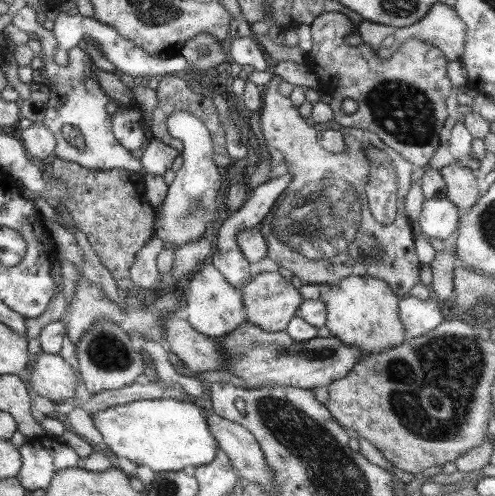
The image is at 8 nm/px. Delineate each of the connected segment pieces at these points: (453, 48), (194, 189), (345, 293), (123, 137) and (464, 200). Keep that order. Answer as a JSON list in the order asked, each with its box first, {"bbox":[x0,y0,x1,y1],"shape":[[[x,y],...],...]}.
[{"bbox":[393,2,465,61],"shape":[[[436,2],[413,25],[395,28],[393,39],[400,46],[407,39],[415,39],[439,49],[447,61],[458,61],[465,42],[464,22],[452,7]]]},{"bbox":[154,110,224,248],"shape":[[[179,110],[167,118],[166,126],[170,137],[181,143],[179,154],[183,162],[173,182],[168,186],[164,201],[155,209],[154,237],[164,242],[165,246],[175,248],[200,237],[210,228],[210,222],[217,216],[217,212],[224,212],[215,201],[221,186],[222,171],[212,161],[210,132],[195,116],[185,110]]]},{"bbox":[300,274,403,354],"shape":[[[351,274],[335,285],[302,282],[300,293],[306,300],[320,300],[326,306],[325,328],[330,336],[354,346],[360,354],[380,353],[402,344],[403,331],[399,318],[397,295],[383,279]]]},{"bbox":[107,97,147,150],"shape":[[[110,97],[107,98],[117,106],[115,115],[111,116],[113,136],[125,150],[143,150],[143,146],[147,146],[147,122],[144,121],[143,106],[137,102],[117,104]]]},{"bbox":[439,163,477,208],"shape":[[[448,163],[439,165],[439,174],[446,186],[446,197],[457,208],[469,208],[475,204],[477,194],[475,178],[469,168],[459,164]]]}]

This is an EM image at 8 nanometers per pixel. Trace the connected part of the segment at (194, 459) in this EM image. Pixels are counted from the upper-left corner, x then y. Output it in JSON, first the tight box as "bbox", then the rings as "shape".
{"bbox":[90,396,217,473],"shape":[[[165,396],[155,400],[136,400],[127,404],[112,406],[101,412],[90,414],[95,430],[101,434],[104,451],[110,457],[127,458],[139,466],[148,466],[154,473],[177,472],[185,466],[201,466],[214,460],[217,444],[209,434],[205,414],[193,402],[178,401]]]}

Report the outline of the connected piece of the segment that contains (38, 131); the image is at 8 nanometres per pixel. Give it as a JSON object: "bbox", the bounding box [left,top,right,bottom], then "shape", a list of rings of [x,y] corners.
{"bbox":[16,122,55,162],"shape":[[[33,122],[28,128],[16,132],[16,137],[21,139],[24,149],[34,160],[47,162],[53,157],[55,137],[42,122]]]}

